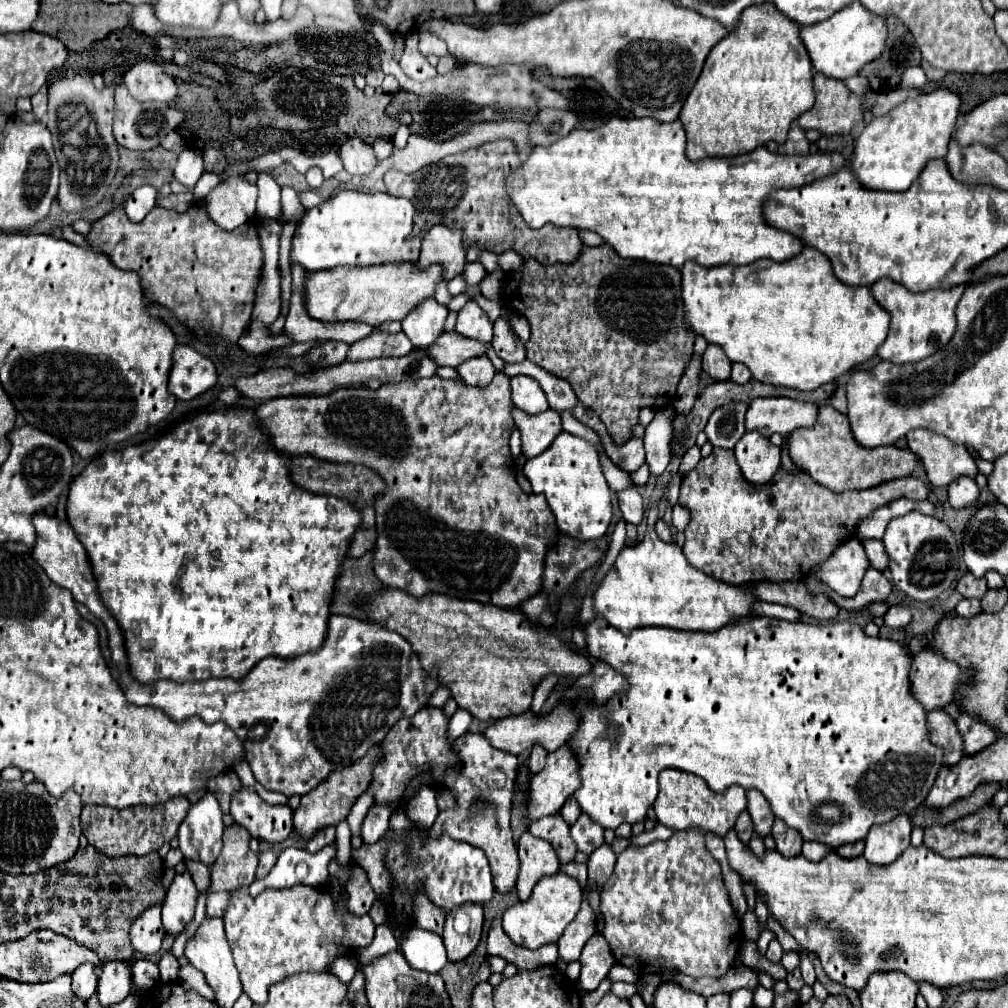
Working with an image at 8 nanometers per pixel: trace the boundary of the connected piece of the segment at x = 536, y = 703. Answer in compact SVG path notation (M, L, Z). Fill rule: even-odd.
M550 675L547 678L545 678L537 687L530 708L530 710L534 714L538 714L540 712L544 702L548 698L549 693L551 692L551 690L557 684L558 681L559 678L556 675Z

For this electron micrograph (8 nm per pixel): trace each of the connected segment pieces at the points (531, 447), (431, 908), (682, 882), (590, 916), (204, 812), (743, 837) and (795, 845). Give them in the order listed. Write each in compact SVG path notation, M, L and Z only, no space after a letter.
M512 407L514 421L522 433L522 453L532 459L540 455L544 449L550 447L550 443L560 435L562 423L560 415L554 409L548 409L538 415L528 415Z
M418 892L414 897L413 919L416 927L442 935L446 913L440 911L436 905L432 905L424 897L424 892Z
M698 829L676 831L668 841L650 845L632 845L618 855L614 873L600 893L600 913L604 919L602 937L608 941L616 961L634 973L680 971L694 979L722 977L740 951L742 923L736 917L730 897L724 889L718 861L708 853L704 835Z
M586 897L582 901L582 909L576 915L576 919L572 921L572 925L568 925L568 929L562 933L562 939L558 943L558 957L566 963L576 961L582 953L582 947L586 945L586 941L596 933L596 925L594 925L594 911L590 909Z
M204 793L200 801L190 805L184 823L180 825L180 851L188 859L212 865L222 849L222 831L222 809L212 793Z
M742 811L742 813L738 815L736 825L734 825L734 831L738 833L740 841L744 841L744 843L748 843L748 841L750 841L750 837L752 837L754 829L752 829L752 819L750 819L748 811Z
M774 819L772 825L772 837L776 841L776 849L784 855L784 857L792 857L798 855L802 851L802 837L796 829L790 829L784 821Z

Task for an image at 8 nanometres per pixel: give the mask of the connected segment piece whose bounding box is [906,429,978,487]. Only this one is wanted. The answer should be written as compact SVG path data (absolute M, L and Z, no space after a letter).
M914 429L906 435L906 441L908 449L918 455L928 481L934 487L948 487L956 477L976 477L978 473L968 449L964 449L964 445L952 445L952 441L938 433Z

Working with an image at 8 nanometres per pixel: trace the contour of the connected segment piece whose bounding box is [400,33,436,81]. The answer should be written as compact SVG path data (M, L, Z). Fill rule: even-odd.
M418 33L408 35L400 65L402 65L404 73L416 81L424 81L424 79L430 79L436 75L436 67L432 67L418 49Z

